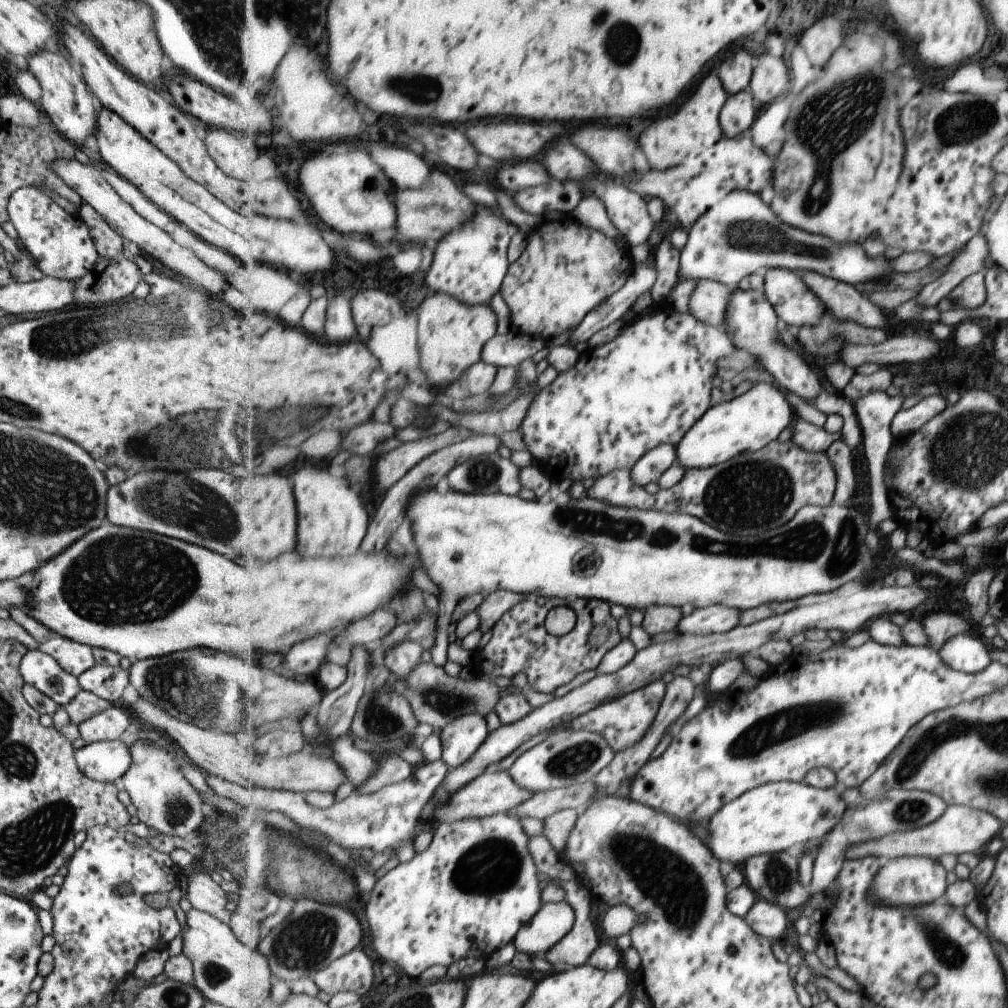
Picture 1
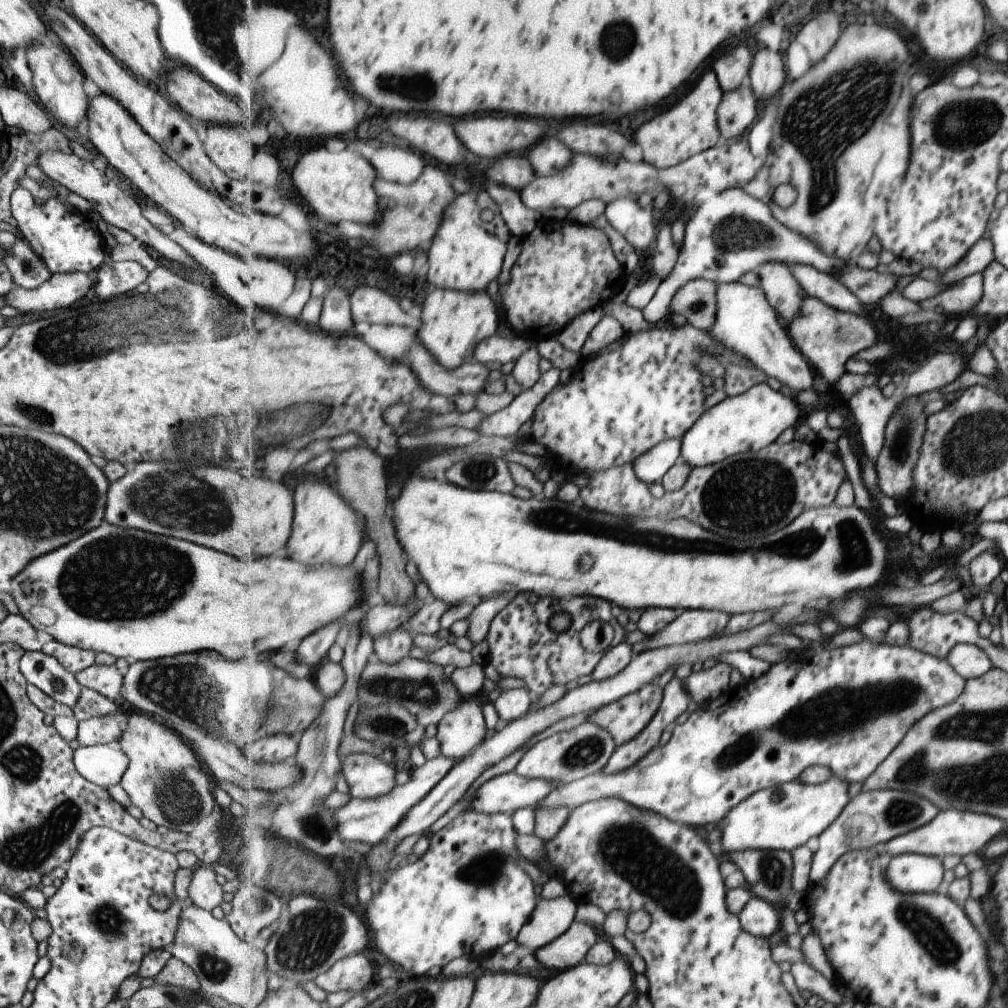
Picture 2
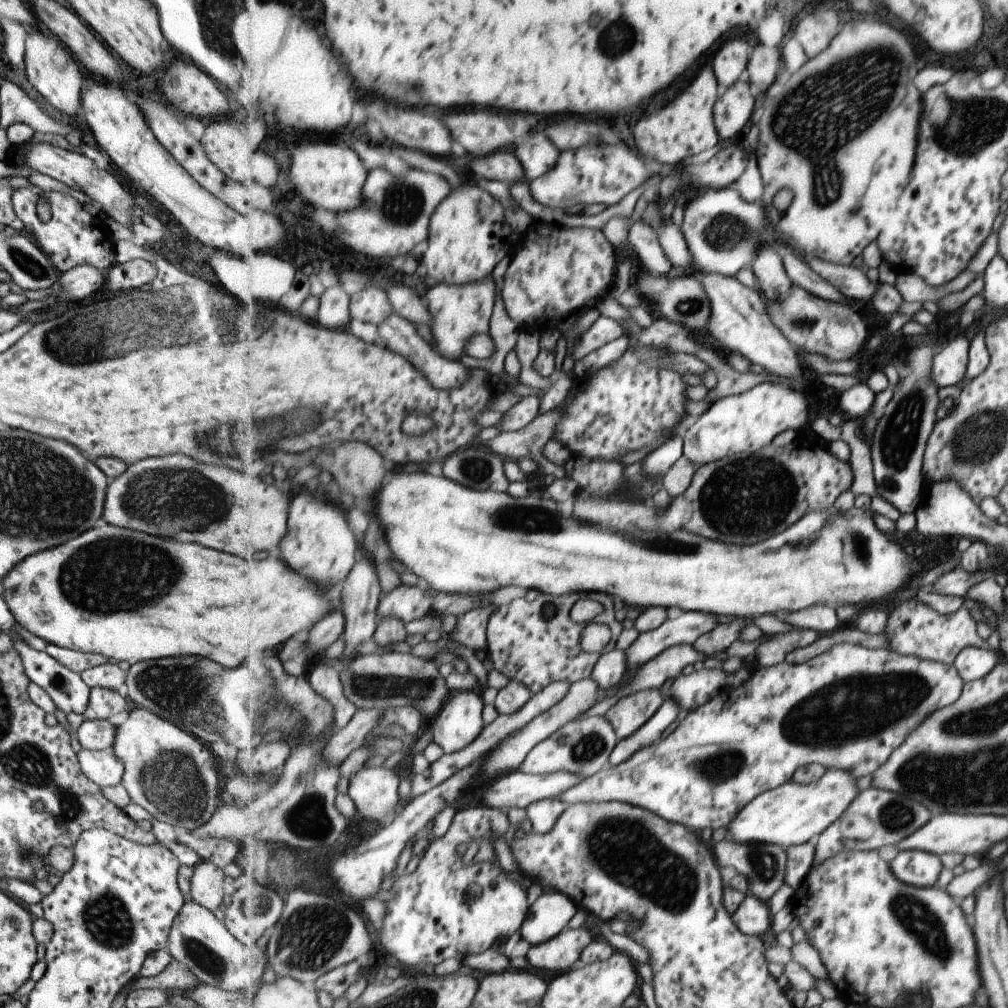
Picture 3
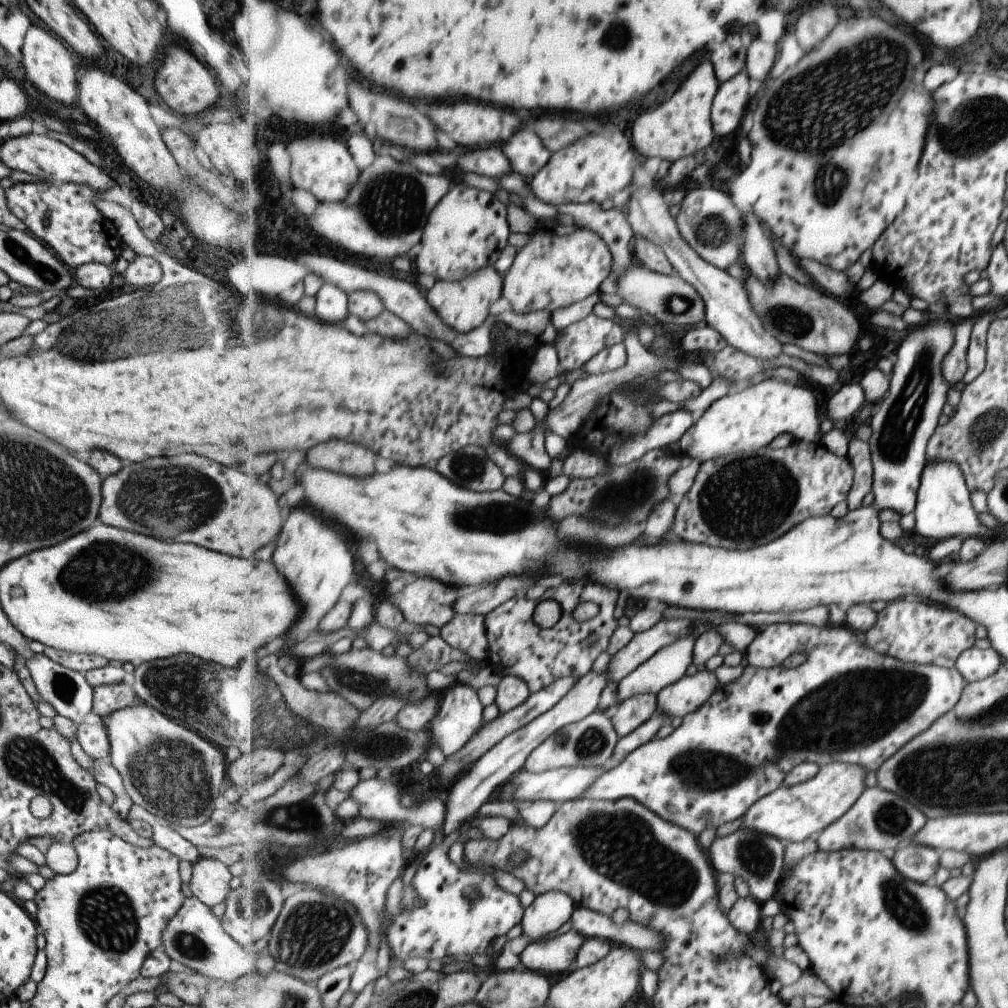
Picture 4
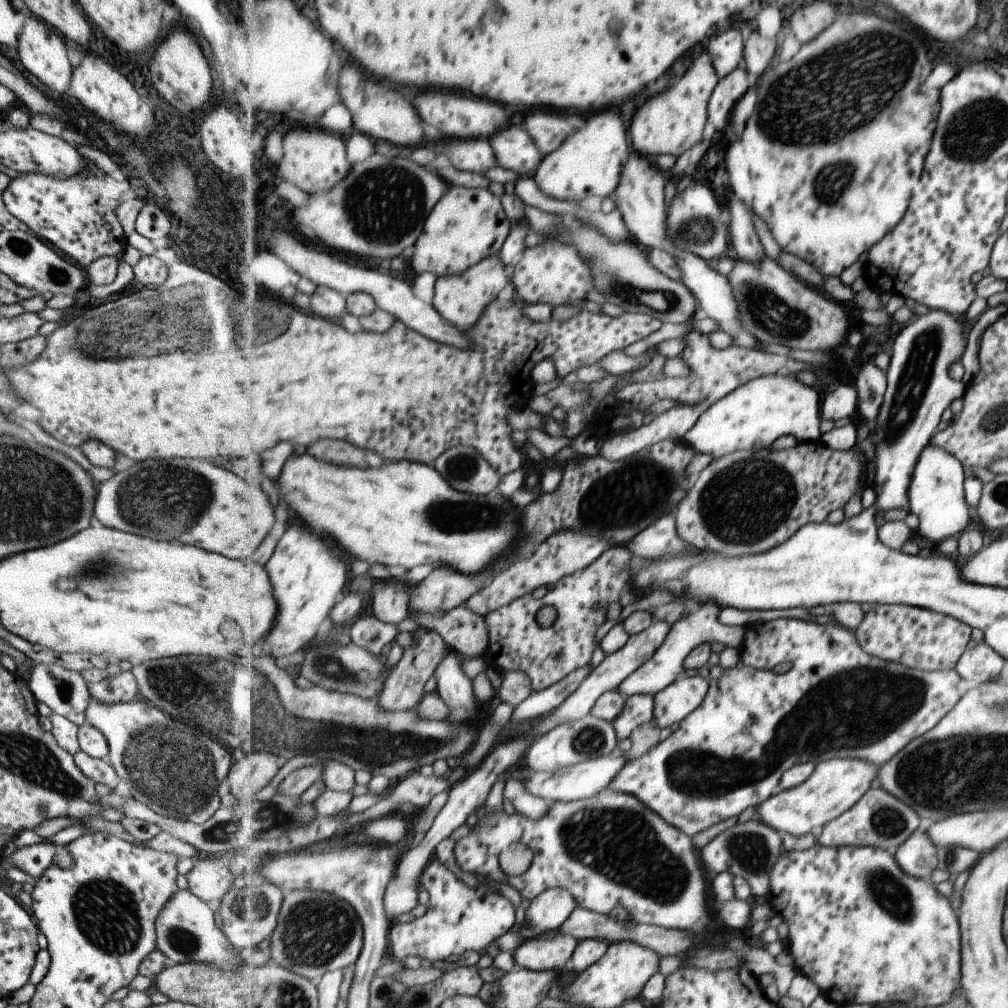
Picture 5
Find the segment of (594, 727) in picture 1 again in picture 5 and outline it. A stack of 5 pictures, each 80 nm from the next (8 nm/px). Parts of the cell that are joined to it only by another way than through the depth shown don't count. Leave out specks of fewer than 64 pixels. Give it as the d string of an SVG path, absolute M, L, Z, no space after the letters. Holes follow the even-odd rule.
M631 695L626 699L623 712L614 722L621 741L629 739L632 732L644 724L654 721L654 695Z

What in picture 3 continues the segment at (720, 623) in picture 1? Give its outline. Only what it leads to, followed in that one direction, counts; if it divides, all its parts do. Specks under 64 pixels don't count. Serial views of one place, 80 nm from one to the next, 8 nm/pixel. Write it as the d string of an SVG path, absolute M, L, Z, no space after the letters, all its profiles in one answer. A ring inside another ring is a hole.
M685 612L675 620L666 620L658 629L640 633L628 649L628 672L639 669L653 658L658 657L664 650L680 644L695 644L695 641L704 634L711 632L717 626L717 615L703 614L703 612Z

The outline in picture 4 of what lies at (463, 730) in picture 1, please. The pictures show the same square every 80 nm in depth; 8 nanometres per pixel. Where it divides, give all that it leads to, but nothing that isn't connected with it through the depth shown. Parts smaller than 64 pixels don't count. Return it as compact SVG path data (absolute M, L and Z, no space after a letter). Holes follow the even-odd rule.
M457 681L446 688L440 713L431 730L434 734L433 743L437 742L447 758L459 752L484 726L483 707L479 693L473 686Z

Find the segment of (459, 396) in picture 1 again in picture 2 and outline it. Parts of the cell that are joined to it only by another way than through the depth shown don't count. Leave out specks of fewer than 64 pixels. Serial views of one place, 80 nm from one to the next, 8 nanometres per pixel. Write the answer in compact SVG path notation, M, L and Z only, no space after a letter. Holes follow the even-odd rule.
M419 336L415 338L415 342L409 348L407 354L413 370L419 372L423 384L427 384L427 388L433 394L443 394L443 396L453 396L453 394L461 393L479 393L483 391L485 380L489 376L490 369L487 365L479 364L477 360L463 363L461 366L451 370L445 370L435 356L423 346L423 342Z

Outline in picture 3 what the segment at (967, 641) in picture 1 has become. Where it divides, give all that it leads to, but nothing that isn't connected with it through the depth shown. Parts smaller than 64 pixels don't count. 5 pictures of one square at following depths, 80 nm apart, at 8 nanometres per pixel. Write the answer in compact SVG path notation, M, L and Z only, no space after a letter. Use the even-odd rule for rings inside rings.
M965 647L955 655L952 665L966 683L983 678L996 666L999 659L996 650Z

